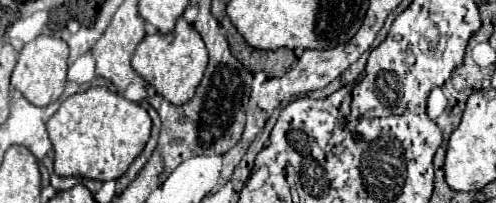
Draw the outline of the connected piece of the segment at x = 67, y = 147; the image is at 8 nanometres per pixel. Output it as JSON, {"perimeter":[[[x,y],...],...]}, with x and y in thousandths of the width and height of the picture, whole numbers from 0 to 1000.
{"perimeter":[[[183,424],[179,443],[155,453],[135,493],[127,493],[123,532],[99,581],[95,650],[111,739],[111,857],[171,867],[212,897],[212,887],[236,887],[264,818],[272,768],[284,759],[304,660],[304,571],[284,512],[260,502],[212,424]]]}

